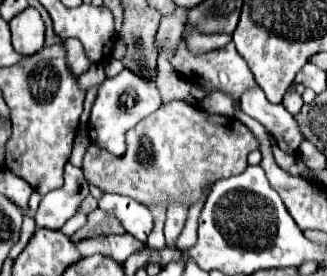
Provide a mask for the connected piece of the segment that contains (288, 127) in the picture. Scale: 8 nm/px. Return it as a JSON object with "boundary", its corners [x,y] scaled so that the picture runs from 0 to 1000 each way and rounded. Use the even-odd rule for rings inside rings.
{"boundary":[[[792,308],[743,330],[737,344],[737,395],[786,431],[841,504],[859,547],[902,562],[914,518],[927,511],[927,489],[914,482],[914,460],[896,431],[896,417],[865,380],[829,380],[810,359],[810,337]]]}

